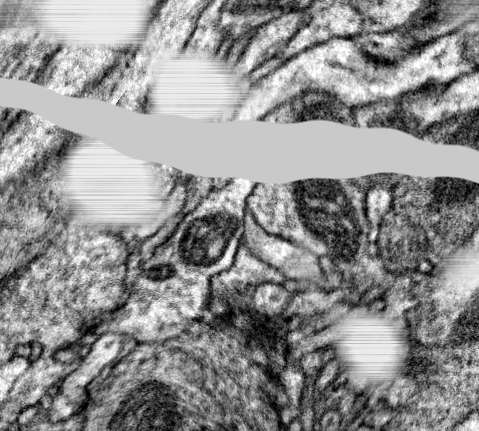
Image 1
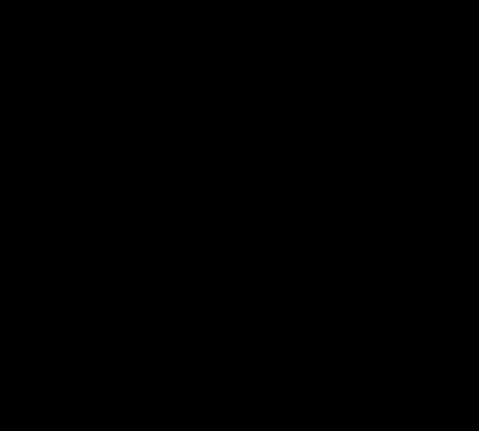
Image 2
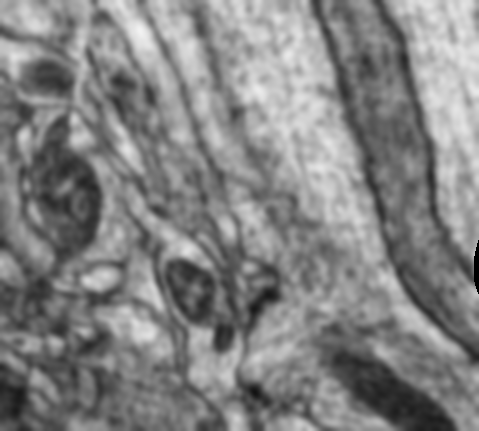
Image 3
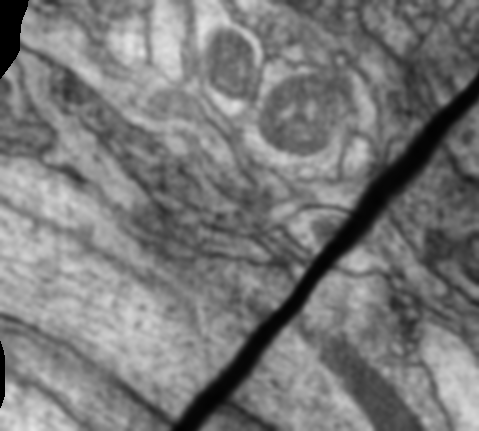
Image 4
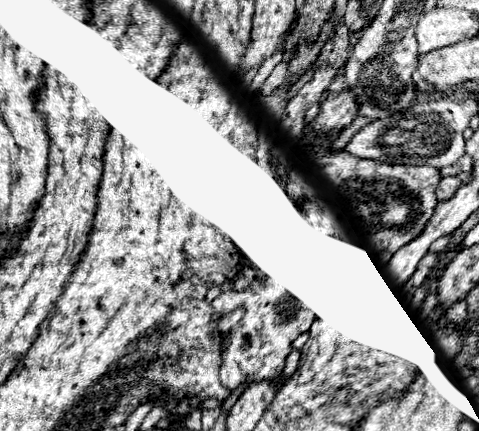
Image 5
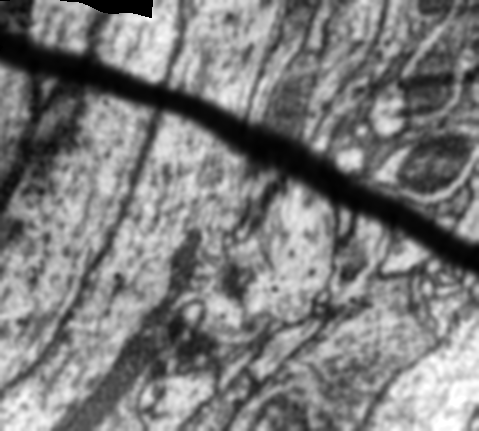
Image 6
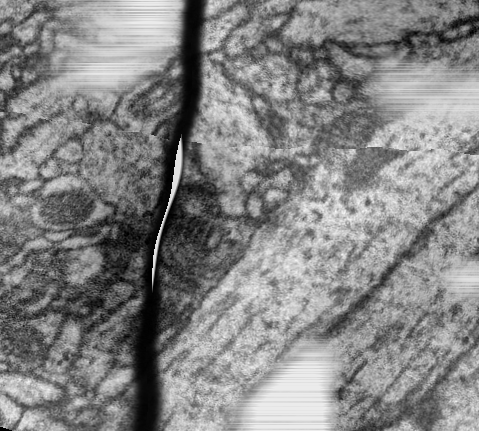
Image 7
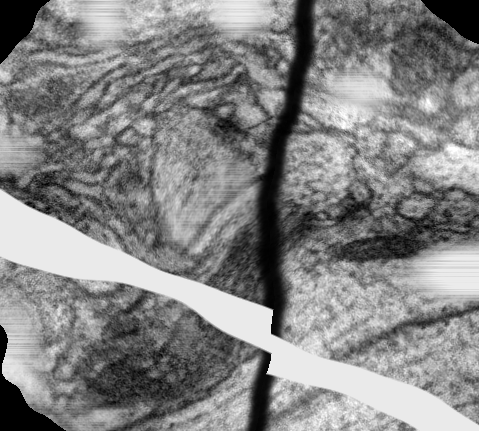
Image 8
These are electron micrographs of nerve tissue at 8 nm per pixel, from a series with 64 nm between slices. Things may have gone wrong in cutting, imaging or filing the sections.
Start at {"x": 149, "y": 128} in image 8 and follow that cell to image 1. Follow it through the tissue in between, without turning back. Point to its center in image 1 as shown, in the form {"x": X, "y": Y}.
{"x": 378, "y": 202}

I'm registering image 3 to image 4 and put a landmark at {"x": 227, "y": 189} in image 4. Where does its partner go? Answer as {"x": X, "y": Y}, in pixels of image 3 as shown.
{"x": 158, "y": 175}

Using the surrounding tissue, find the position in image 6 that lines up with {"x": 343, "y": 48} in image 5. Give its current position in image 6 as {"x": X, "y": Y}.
{"x": 401, "y": 40}

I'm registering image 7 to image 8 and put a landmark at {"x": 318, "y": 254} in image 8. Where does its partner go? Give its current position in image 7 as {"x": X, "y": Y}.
{"x": 329, "y": 200}

